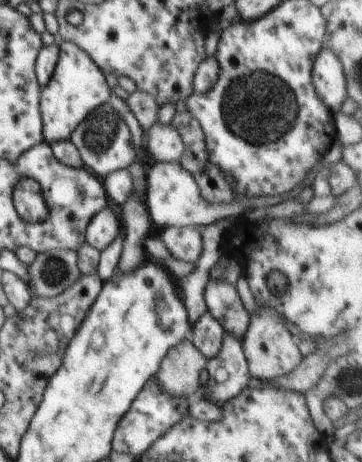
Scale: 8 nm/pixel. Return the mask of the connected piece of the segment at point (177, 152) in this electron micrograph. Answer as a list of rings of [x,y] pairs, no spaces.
[[[157,120],[148,129],[147,154],[154,161],[179,161],[183,151],[182,137],[171,124],[164,125]]]

